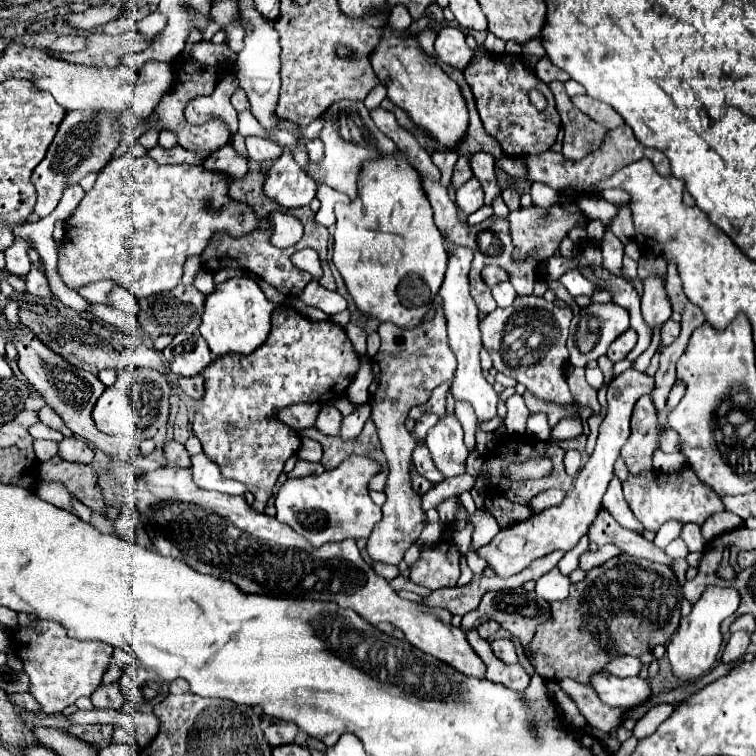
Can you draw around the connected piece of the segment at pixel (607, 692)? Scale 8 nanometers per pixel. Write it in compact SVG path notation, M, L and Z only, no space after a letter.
M596 673L592 677L592 687L596 689L596 693L606 705L622 707L622 709L630 709L652 695L650 681L638 675L620 679L608 673Z

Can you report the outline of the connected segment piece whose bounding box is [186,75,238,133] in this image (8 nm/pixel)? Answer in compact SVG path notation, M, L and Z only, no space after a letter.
M224 75L220 85L216 85L214 93L208 97L196 97L186 105L186 119L192 125L204 125L212 121L214 117L222 119L230 133L238 131L236 123L236 109L230 103L230 97L234 89L238 87L238 81L234 75Z

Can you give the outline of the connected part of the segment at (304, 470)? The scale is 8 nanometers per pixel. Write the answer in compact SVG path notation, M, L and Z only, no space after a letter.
M298 459L296 467L288 473L288 477L306 477L306 475L314 475L314 473L322 473L324 467L322 463L312 463L312 461L304 461L304 459Z

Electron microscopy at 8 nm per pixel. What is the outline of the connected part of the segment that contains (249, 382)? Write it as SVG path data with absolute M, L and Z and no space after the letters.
M282 305L272 313L272 333L268 335L268 341L256 349L256 353L250 353L248 357L240 357L238 353L216 357L214 363L204 369L204 397L196 409L192 431L200 439L204 455L220 465L224 477L244 483L256 497L254 505L264 509L272 497L274 485L284 469L286 459L292 457L300 447L300 435L276 419L276 409L280 411L300 401L316 403L328 401L332 397L342 397L358 371L358 363L360 359L344 327L336 325L334 321L310 321L296 309Z

